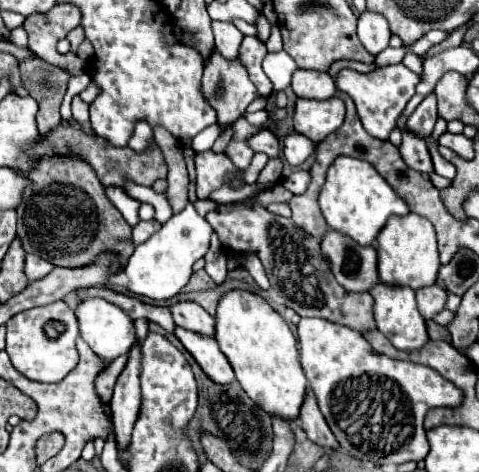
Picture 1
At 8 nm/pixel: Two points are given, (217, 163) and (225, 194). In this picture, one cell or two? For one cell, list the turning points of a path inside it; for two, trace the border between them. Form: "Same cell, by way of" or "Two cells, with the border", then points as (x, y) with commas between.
Two cells, with the border (208, 199), (211, 193), (220, 189), (224, 185), (228, 185), (228, 187), (237, 190), (241, 189), (247, 184)

